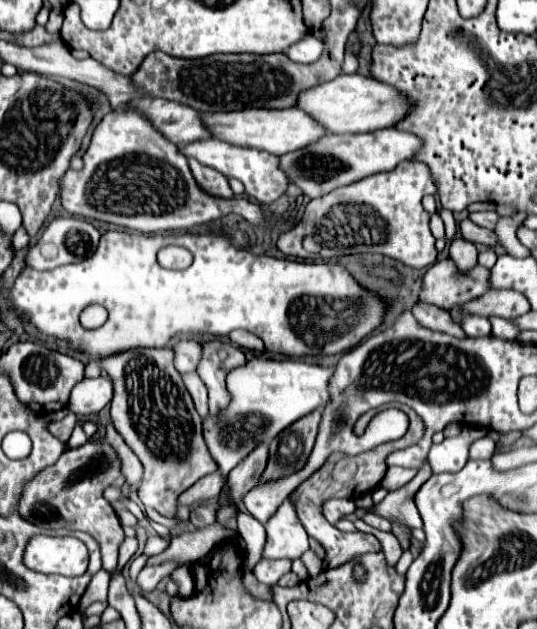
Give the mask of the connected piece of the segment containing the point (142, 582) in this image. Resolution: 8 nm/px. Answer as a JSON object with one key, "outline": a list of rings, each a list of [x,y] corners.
{"outline":[[[163,563],[163,565],[155,565],[155,567],[145,567],[137,577],[137,587],[141,591],[153,591],[157,587],[159,579],[167,577],[175,567],[177,567],[177,563]]]}

